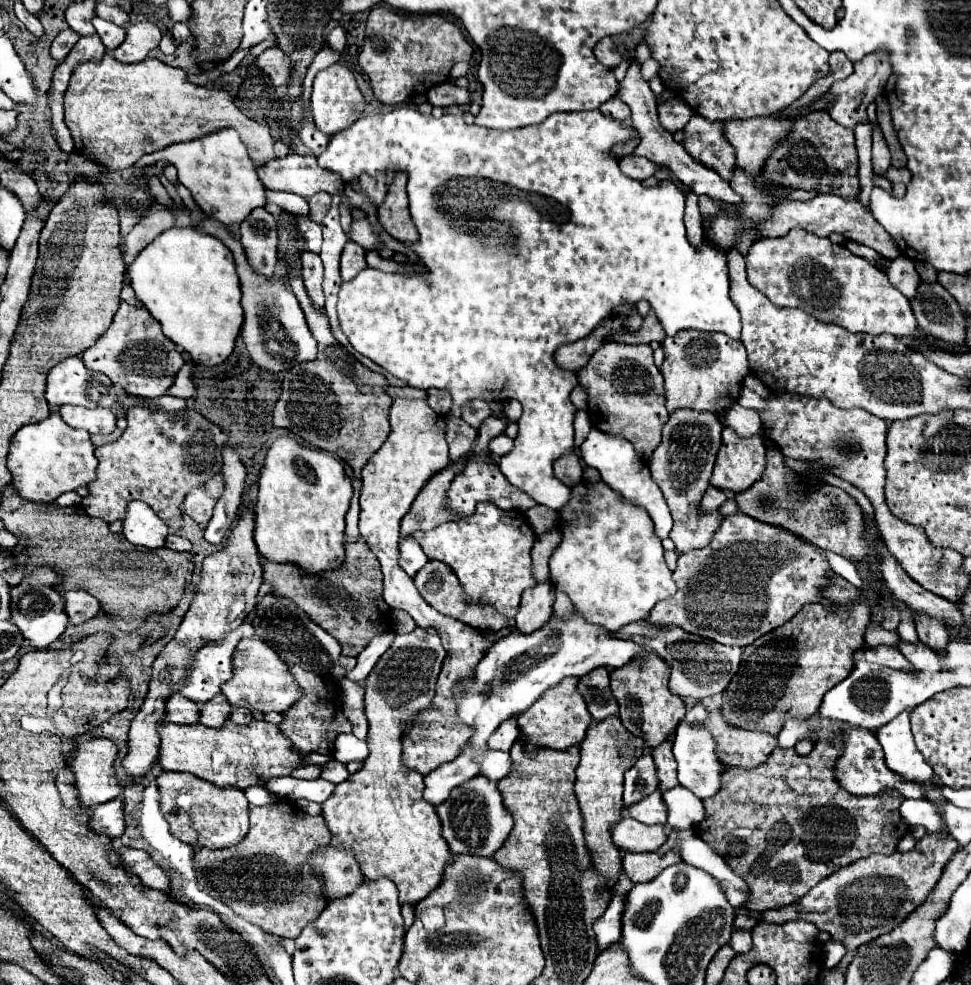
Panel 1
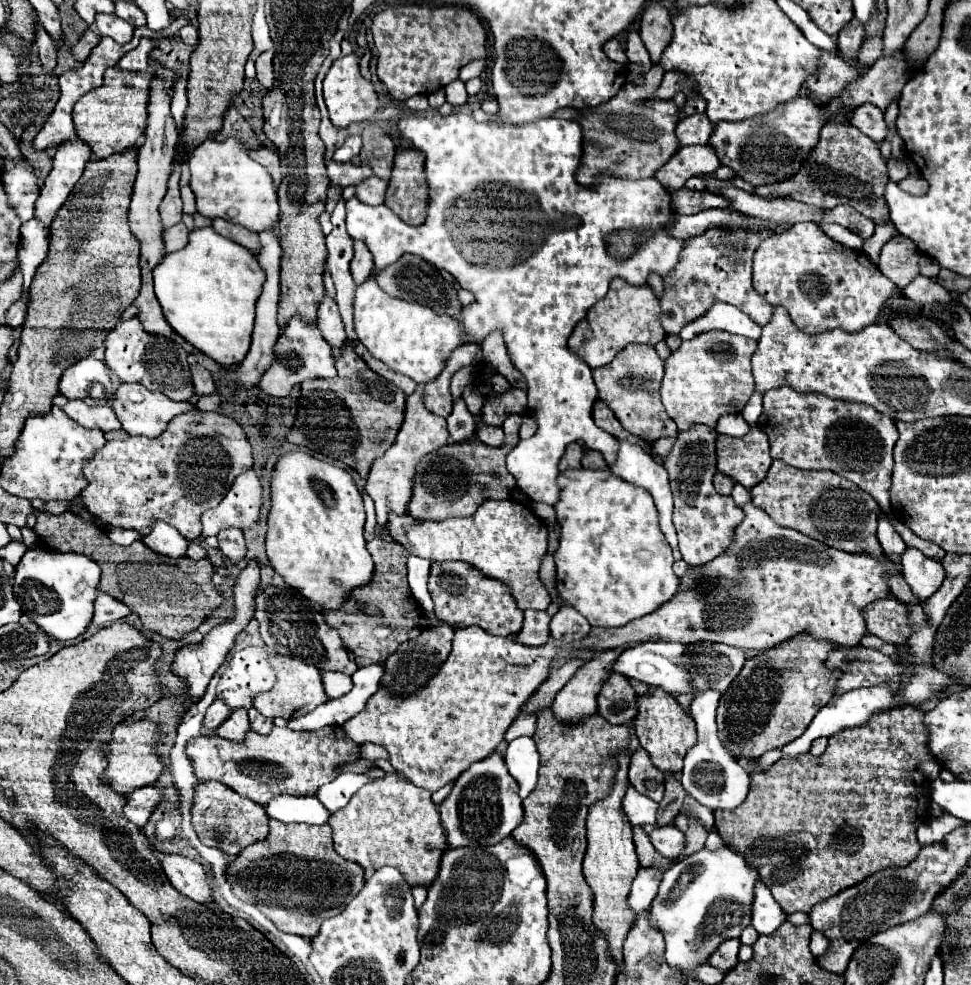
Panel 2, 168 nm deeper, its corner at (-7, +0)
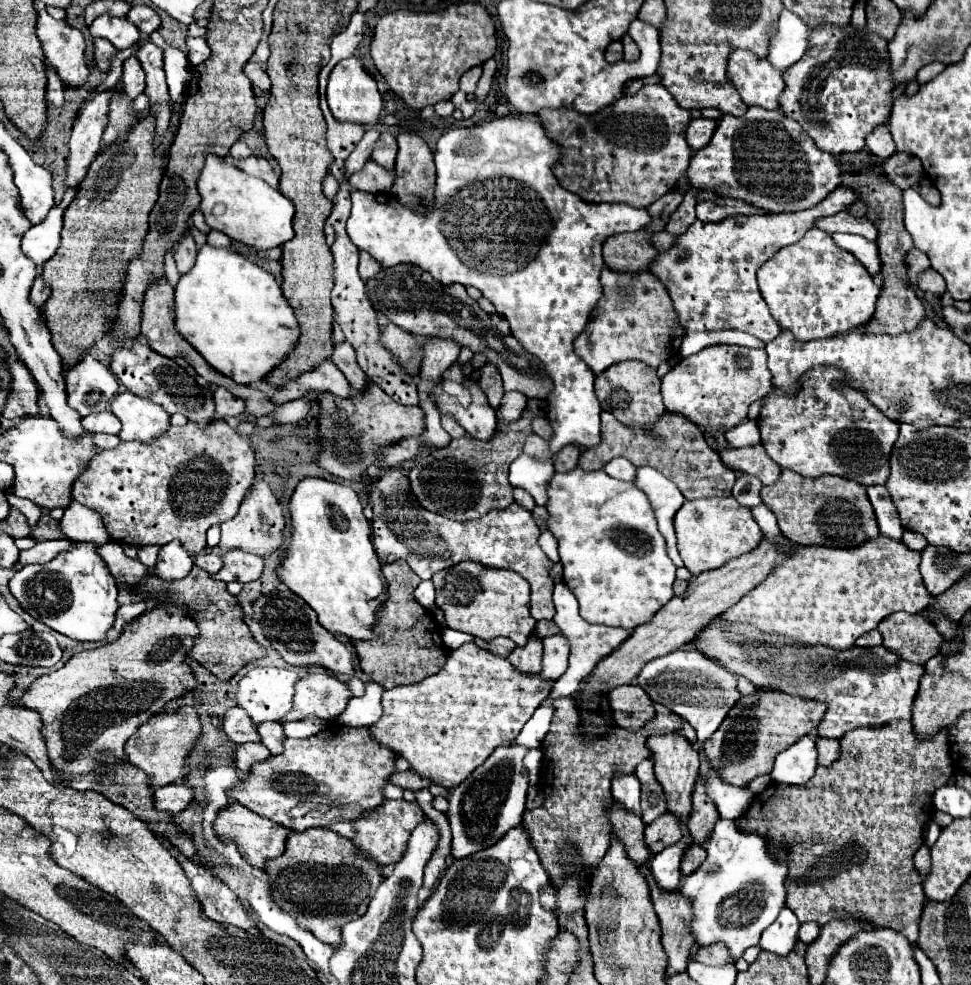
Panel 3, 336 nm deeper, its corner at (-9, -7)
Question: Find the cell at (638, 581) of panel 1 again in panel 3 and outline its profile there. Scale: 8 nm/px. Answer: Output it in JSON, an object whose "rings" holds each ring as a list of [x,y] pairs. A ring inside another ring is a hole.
{"rings":[[[580,468],[554,474],[548,484],[548,530],[558,540],[560,562],[564,566],[564,584],[580,602],[580,616],[592,624],[604,624],[624,630],[634,630],[640,624],[652,620],[652,616],[668,604],[674,596],[672,584],[676,580],[676,566],[666,554],[664,536],[656,528],[656,518],[648,496],[634,486],[634,482],[622,482],[610,478],[604,470],[584,472]]]}

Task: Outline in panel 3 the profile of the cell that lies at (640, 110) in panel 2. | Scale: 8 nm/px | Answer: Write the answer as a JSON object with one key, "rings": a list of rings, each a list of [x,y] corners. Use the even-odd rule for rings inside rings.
{"rings":[[[646,84],[634,96],[626,94],[596,114],[580,114],[570,108],[558,108],[540,110],[538,116],[542,118],[546,134],[562,148],[562,160],[554,168],[560,186],[578,194],[584,202],[624,202],[636,208],[646,208],[674,188],[692,158],[692,150],[684,138],[690,112],[680,108],[662,84]]]}

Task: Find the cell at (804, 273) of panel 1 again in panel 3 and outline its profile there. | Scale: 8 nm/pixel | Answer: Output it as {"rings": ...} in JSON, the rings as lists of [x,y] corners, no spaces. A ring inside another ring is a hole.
{"rings":[[[818,228],[808,230],[796,244],[780,248],[766,260],[758,270],[758,286],[780,328],[790,330],[800,342],[864,328],[880,296],[868,270]]]}

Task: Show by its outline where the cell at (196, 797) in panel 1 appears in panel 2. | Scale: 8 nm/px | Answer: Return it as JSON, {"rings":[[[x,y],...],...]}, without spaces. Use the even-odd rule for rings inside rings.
{"rings":[[[218,781],[200,783],[194,797],[192,823],[202,843],[218,847],[228,855],[238,855],[244,847],[264,841],[268,837],[268,815],[262,805],[254,805],[250,799],[240,797],[230,787],[220,785]]]}

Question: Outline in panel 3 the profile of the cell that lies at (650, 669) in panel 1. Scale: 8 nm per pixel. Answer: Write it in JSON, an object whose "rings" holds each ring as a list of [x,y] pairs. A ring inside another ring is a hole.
{"rings":[[[670,732],[670,734],[656,734],[648,738],[648,750],[652,752],[652,762],[654,762],[654,774],[656,780],[662,784],[664,794],[666,794],[666,802],[668,802],[668,810],[674,812],[676,816],[680,816],[682,820],[688,818],[690,810],[692,810],[692,790],[694,790],[694,782],[698,778],[698,768],[700,768],[700,758],[698,752],[694,750],[694,746],[680,734],[680,732]]]}

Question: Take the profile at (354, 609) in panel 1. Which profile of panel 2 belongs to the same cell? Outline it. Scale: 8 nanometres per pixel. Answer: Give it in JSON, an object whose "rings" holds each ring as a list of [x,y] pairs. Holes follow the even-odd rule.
{"rings":[[[376,537],[368,543],[368,551],[374,557],[376,565],[372,583],[362,589],[356,589],[346,599],[342,609],[324,611],[326,623],[338,631],[346,649],[356,655],[358,667],[366,667],[372,663],[384,665],[384,661],[392,653],[396,653],[400,643],[418,637],[422,629],[428,627],[428,623],[424,621],[426,615],[420,613],[418,603],[414,601],[414,597],[410,597],[410,587],[406,581],[406,549],[396,541]]]}

